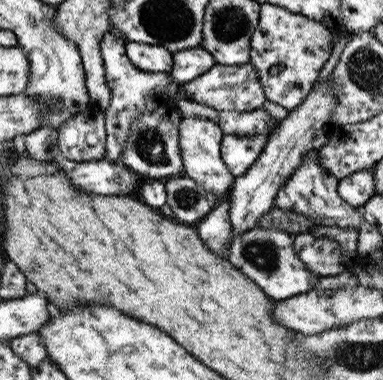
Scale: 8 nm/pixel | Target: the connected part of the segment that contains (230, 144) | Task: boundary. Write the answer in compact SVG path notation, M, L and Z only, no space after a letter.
M273 118L266 135L234 136L224 135L222 138L221 158L232 176L238 179L246 174L266 148L270 134L274 133L281 120Z

